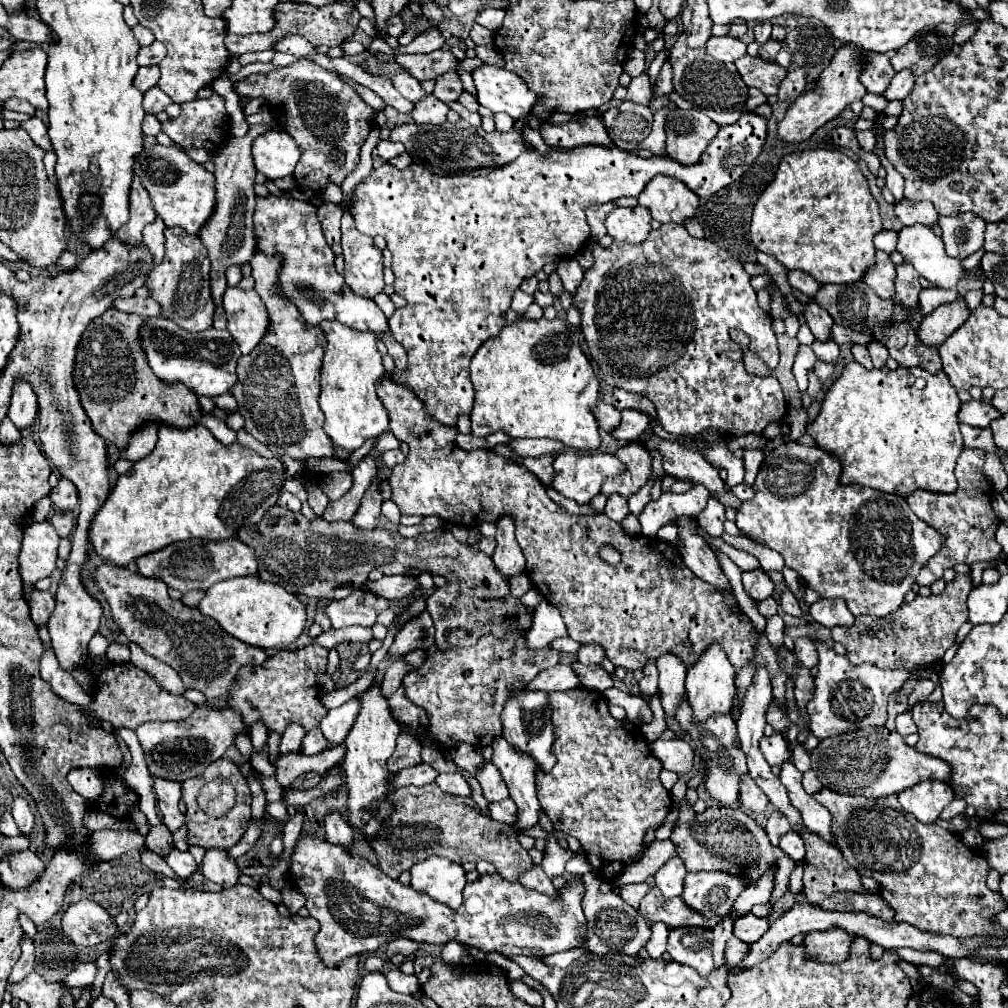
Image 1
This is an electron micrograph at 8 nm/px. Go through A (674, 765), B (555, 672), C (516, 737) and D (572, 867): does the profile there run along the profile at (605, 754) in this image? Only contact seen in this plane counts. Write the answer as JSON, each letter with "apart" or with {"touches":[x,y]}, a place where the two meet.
{"A":{"touches":[656,756]},"B":{"touches":[565,690]},"C":{"touches":[553,736]},"D":{"touches":[588,862]}}

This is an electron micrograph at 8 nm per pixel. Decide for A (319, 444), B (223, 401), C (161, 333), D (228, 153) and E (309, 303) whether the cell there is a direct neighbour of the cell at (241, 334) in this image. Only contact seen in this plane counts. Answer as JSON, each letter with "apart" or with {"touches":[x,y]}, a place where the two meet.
{"A":{"touches":[268,320]},"B":"apart","C":{"touches":[235,341]},"D":{"touches":[222,295]},"E":"apart"}

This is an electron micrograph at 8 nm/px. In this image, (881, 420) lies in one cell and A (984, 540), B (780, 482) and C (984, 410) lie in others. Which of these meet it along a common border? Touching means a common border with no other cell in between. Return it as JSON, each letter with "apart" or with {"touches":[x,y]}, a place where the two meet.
{"A":{"touches":[942,492]},"B":{"touches":[855,484]},"C":{"touches":[957,413]}}

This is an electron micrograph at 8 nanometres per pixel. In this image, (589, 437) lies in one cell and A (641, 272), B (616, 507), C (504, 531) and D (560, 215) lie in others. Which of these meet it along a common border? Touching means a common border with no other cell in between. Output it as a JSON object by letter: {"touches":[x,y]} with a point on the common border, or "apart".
{"A":{"touches":[590,358]},"B":"apart","C":"apart","D":{"touches":[470,364]}}

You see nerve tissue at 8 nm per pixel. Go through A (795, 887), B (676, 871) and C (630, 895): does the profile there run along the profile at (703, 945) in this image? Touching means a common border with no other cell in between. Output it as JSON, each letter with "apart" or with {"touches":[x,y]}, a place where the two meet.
{"A":"apart","B":"apart","C":"apart"}

